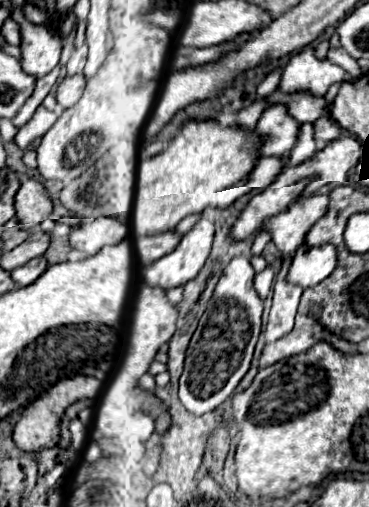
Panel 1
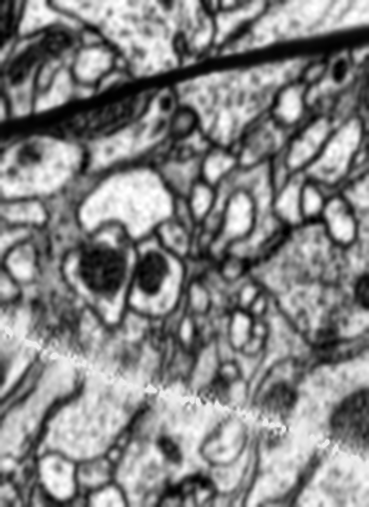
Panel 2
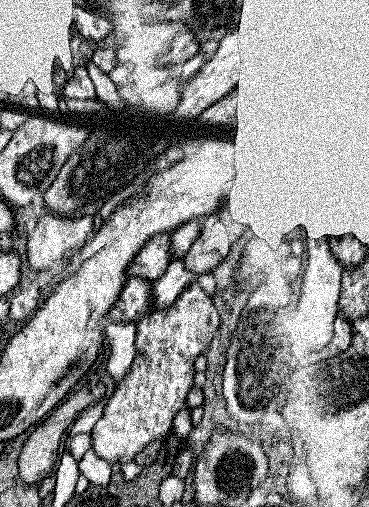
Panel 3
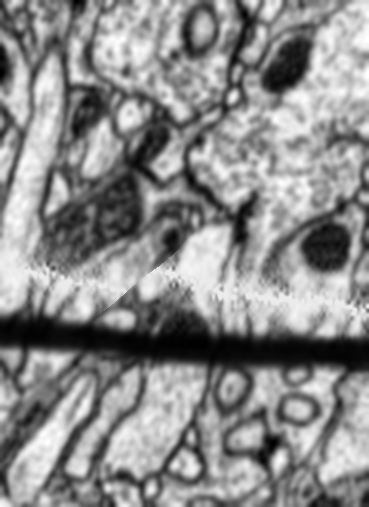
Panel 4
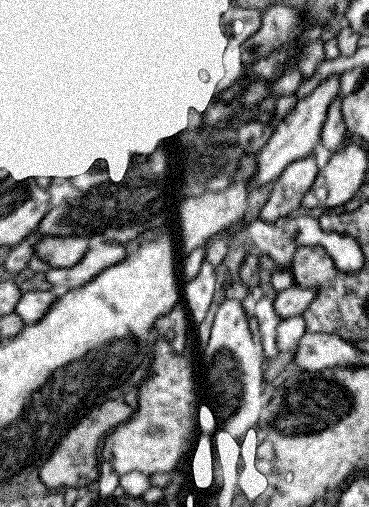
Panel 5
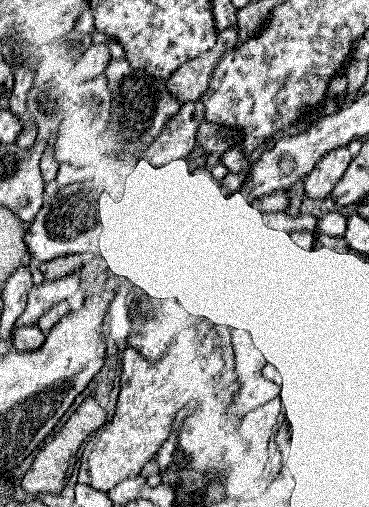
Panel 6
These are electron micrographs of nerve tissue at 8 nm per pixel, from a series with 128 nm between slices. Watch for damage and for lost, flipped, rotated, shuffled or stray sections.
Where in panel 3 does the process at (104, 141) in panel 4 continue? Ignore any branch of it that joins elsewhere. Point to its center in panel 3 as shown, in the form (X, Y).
(40, 148)

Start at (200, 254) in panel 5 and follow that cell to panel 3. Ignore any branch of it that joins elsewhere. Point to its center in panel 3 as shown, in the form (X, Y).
(152, 261)

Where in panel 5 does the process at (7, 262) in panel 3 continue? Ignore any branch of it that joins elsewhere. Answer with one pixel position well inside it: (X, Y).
(1, 300)

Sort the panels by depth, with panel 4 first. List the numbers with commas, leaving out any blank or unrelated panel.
4, 2, 6, 5, 1, 3

